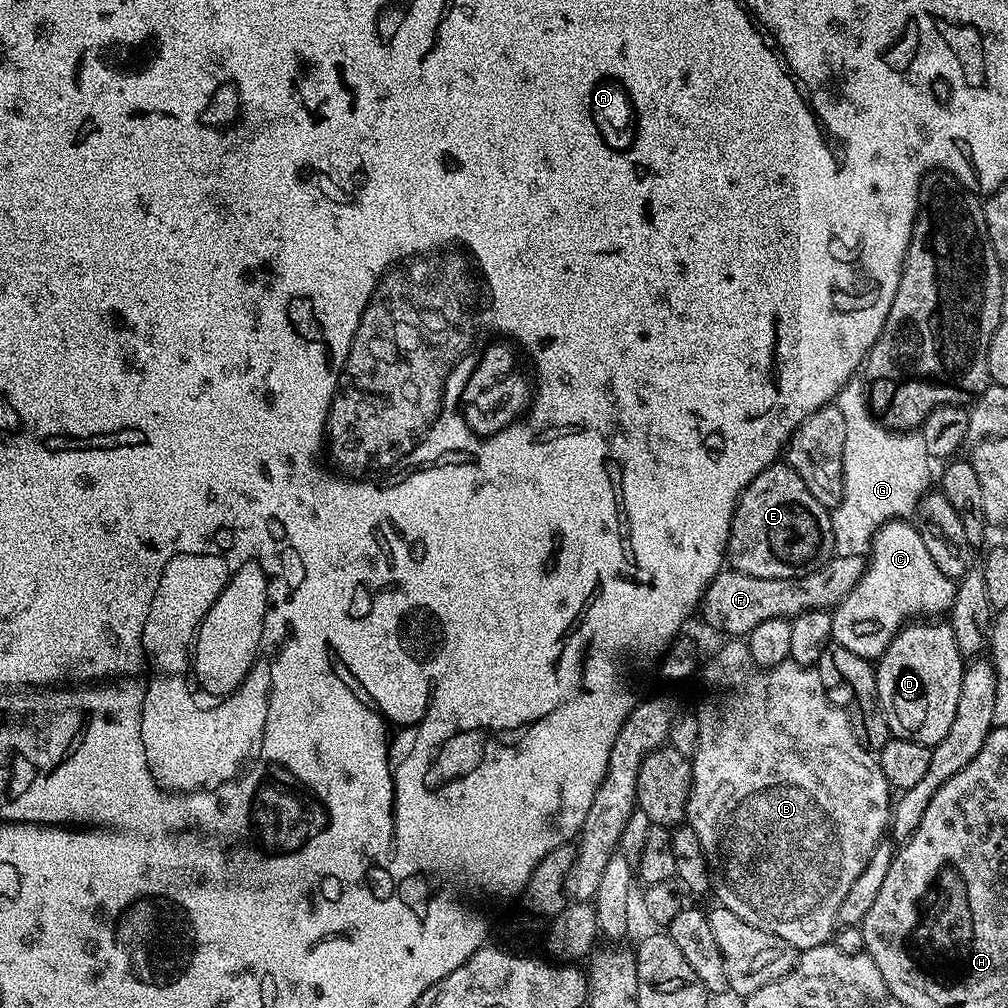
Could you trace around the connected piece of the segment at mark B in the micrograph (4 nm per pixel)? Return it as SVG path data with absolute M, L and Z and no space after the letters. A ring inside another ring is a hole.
M732 638L708 660L704 668L704 684L712 693L700 704L695 713L698 718L698 746L692 761L692 789L688 792L687 827L698 834L698 842L704 851L704 859L709 869L714 870L710 888L718 899L719 907L738 914L742 922L758 926L770 934L778 934L790 946L797 950L813 948L819 944L829 943L834 936L834 925L838 914L838 905L846 898L850 885L857 880L858 874L866 870L870 854L885 839L890 828L894 803L894 792L886 774L882 774L880 761L868 749L863 748L854 738L854 730L846 714L838 705L832 704L828 692L822 686L822 678L815 667L795 664L791 658L782 661L773 668L760 668L750 658L747 643L740 638Z

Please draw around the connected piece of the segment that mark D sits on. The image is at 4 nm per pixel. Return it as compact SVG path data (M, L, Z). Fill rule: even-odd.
M912 622L901 628L875 665L876 697L880 700L880 709L884 711L889 733L897 740L936 745L949 733L950 724L954 719L966 658L958 650L958 642L954 642L951 623L936 623L940 622Z

